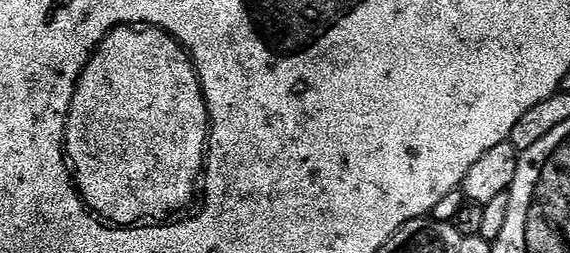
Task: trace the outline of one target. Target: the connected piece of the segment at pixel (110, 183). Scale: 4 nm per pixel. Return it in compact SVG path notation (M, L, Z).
M129 26L122 34L114 34L114 38L102 46L102 54L94 58L94 66L86 70L82 90L78 90L78 102L74 102L74 118L70 118L70 154L74 154L74 166L78 166L78 178L82 178L82 190L86 190L90 206L98 206L98 210L102 210L106 218L114 218L114 222L146 222L146 218L162 218L162 214L178 210L178 206L190 198L190 190L194 190L194 174L198 174L198 166L202 166L202 138L206 138L206 114L202 114L202 98L198 98L194 70L190 70L190 62L182 58L182 50L178 50L170 38L154 34L154 30L136 30Z

